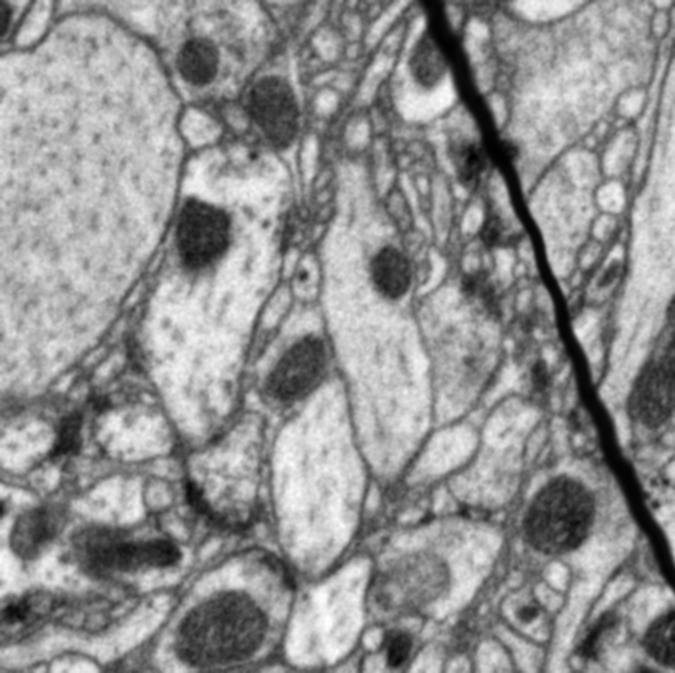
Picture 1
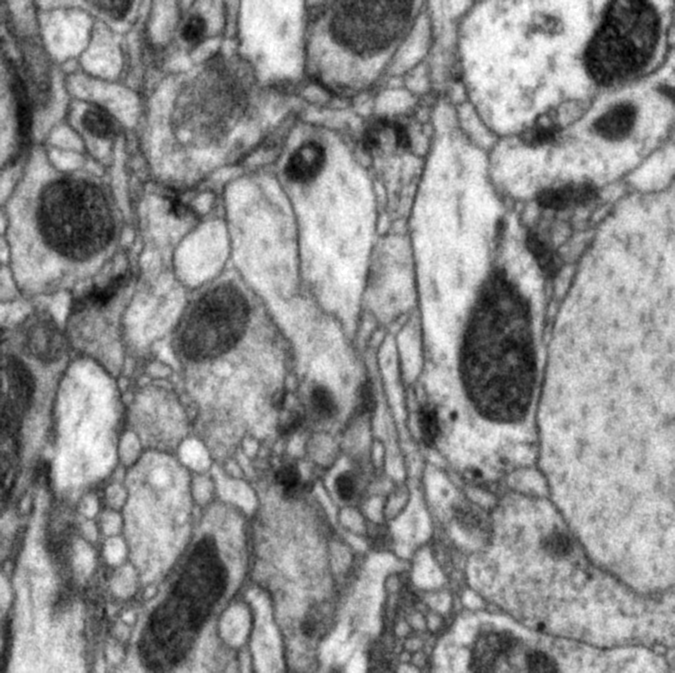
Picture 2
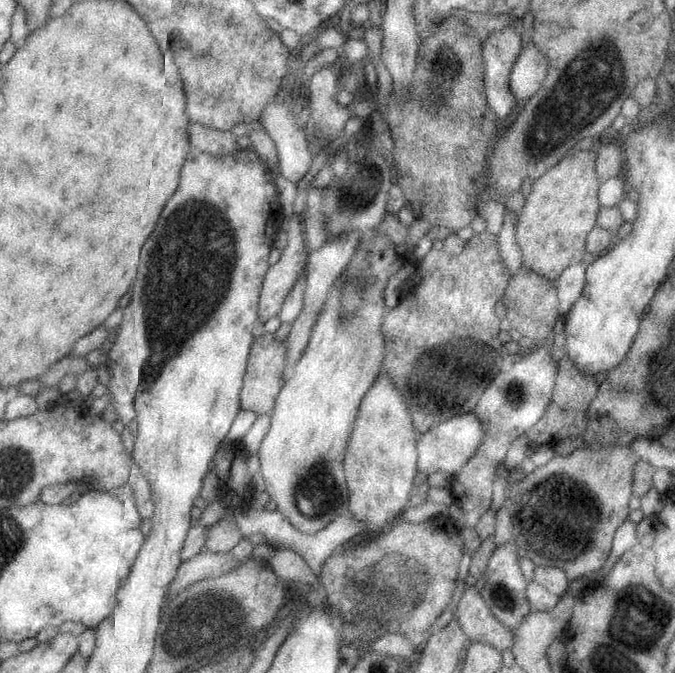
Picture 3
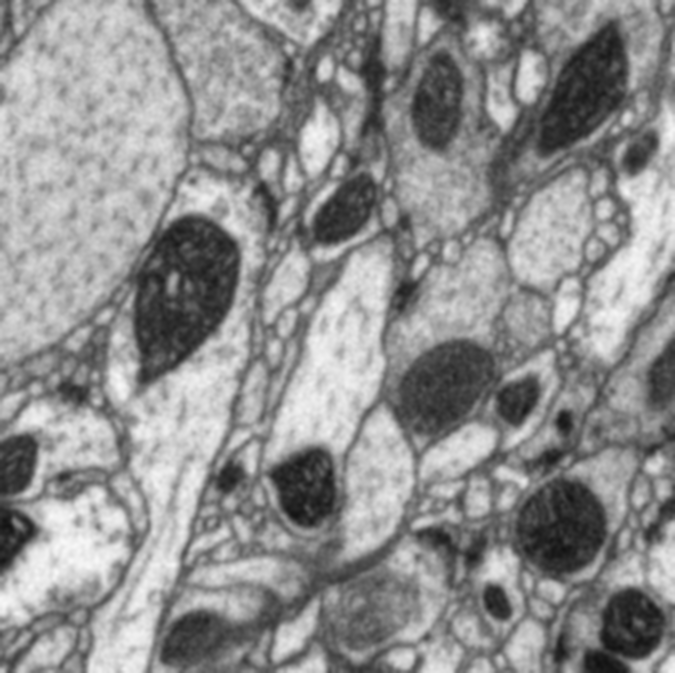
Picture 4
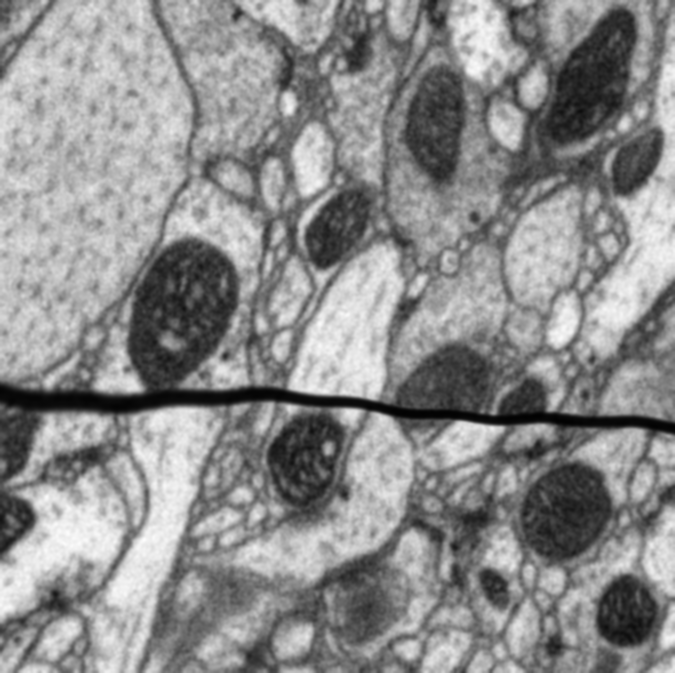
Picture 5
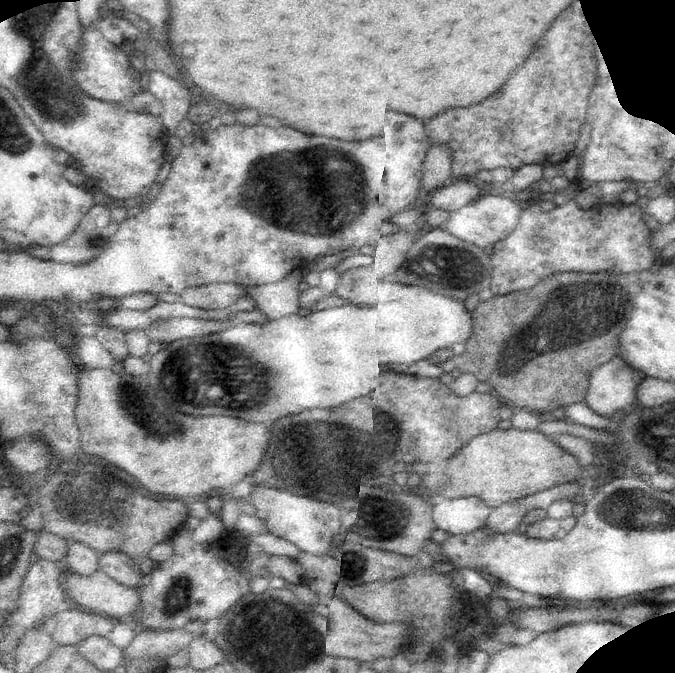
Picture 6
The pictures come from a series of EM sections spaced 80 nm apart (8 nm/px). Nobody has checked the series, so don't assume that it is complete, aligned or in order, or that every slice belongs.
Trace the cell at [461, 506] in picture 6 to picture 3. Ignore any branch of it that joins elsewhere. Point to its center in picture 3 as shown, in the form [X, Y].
[570, 285]

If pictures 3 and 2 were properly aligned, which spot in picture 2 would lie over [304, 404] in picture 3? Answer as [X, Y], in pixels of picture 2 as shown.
[348, 252]

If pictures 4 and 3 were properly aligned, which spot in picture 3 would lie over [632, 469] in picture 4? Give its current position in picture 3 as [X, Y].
[633, 459]

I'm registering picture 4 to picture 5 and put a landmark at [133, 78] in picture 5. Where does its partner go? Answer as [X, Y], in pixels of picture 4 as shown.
[133, 73]

